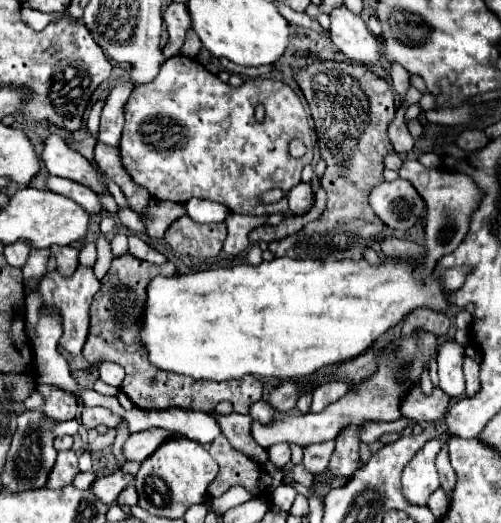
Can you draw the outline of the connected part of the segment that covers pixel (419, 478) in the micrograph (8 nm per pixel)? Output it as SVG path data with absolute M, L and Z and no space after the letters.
M430 440L404 468L402 474L402 492L406 494L408 502L424 506L430 498L430 494L440 486L438 472L434 466L434 460L438 452L442 450L440 440Z

